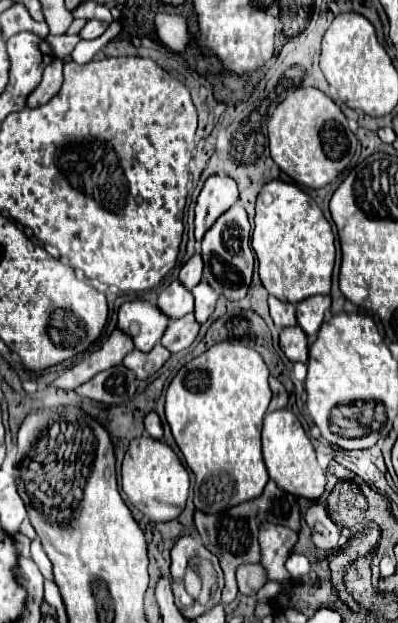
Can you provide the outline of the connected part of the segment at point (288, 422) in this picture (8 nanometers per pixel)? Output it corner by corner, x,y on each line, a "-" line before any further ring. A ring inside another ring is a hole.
280,409
280,411
266,413
264,429
262,429
262,453
264,453
264,463
270,473
270,479
274,479
276,485
280,485
280,489
306,499
318,499
324,493
326,475
316,461
314,447
302,423
292,411

